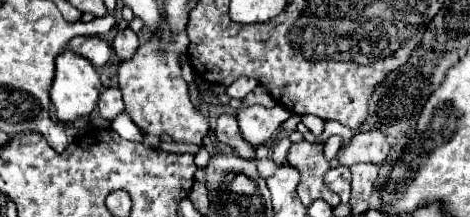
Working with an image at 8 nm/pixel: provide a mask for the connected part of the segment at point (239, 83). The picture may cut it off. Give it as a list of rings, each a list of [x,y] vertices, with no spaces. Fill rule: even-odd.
[[[239,78],[231,86],[227,86],[227,96],[243,100],[247,94],[251,94],[255,90],[255,86],[257,86],[257,80],[253,80],[253,78]]]

